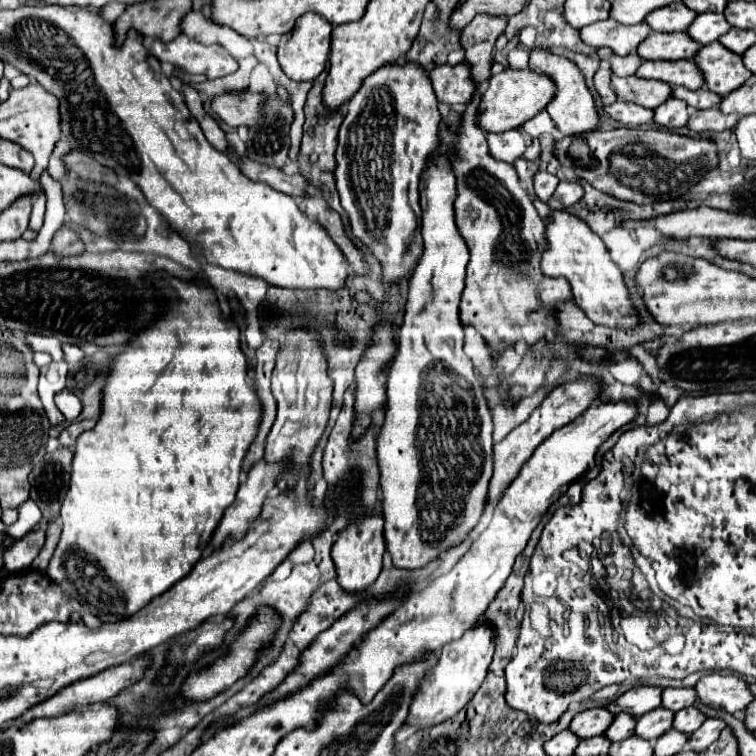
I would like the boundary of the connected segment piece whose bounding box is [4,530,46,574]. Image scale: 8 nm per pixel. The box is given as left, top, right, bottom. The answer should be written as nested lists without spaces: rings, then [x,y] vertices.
[[[46,530],[30,532],[22,540],[18,540],[16,546],[12,546],[12,548],[8,548],[4,552],[4,568],[6,568],[6,572],[14,574],[14,572],[28,570],[28,566],[32,564],[32,560],[42,550],[44,542],[46,542]]]

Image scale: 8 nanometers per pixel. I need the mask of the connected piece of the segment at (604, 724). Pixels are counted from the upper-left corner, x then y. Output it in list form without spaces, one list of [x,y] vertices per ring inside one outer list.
[[[590,708],[584,710],[580,714],[574,716],[574,720],[570,722],[570,730],[578,736],[578,738],[592,738],[592,736],[600,736],[608,730],[608,726],[612,724],[614,714],[610,714],[610,710],[606,708]]]

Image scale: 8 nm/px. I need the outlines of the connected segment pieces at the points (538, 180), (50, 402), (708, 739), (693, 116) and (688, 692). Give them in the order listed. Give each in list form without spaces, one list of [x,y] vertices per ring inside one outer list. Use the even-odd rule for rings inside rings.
[[[538,172],[538,174],[534,176],[534,190],[536,190],[538,198],[540,198],[542,202],[546,202],[546,204],[550,202],[556,186],[558,186],[558,178],[556,178],[554,174]]]
[[[52,362],[44,368],[40,368],[40,400],[44,404],[44,410],[46,410],[46,416],[52,424],[52,428],[60,426],[66,418],[60,410],[56,410],[56,404],[54,404],[54,394],[66,386],[66,374],[68,374],[68,366],[66,362]]]
[[[708,718],[696,732],[690,734],[688,746],[692,750],[698,750],[698,754],[700,754],[700,752],[704,752],[720,736],[720,732],[724,728],[726,728],[726,722],[724,720],[720,720],[720,718]]]
[[[690,108],[688,128],[698,134],[712,132],[712,130],[728,130],[728,128],[734,128],[738,120],[740,120],[738,114],[724,114],[718,108],[708,108],[708,110]]]
[[[666,688],[662,692],[662,706],[672,712],[678,712],[686,706],[694,706],[696,700],[698,696],[694,688]]]

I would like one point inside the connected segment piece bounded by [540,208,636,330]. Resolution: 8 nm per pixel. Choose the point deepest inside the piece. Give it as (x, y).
(572, 250)

